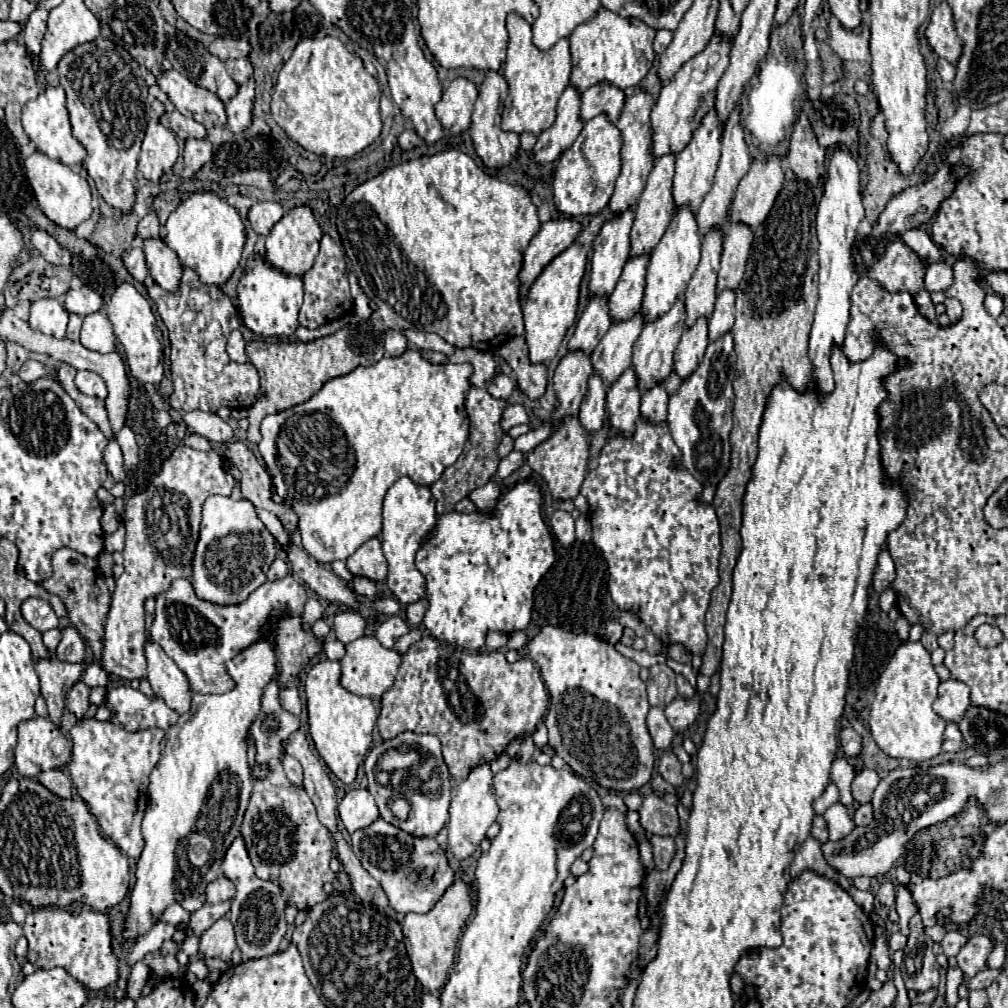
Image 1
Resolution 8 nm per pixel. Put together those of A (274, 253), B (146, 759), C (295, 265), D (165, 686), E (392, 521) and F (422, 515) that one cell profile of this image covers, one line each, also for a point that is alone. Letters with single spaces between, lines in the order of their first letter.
A C
B
D
E F

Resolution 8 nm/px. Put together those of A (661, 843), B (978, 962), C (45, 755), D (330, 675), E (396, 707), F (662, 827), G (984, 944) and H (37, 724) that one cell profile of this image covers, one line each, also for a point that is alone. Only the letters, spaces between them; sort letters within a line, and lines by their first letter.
A
B G
C H
D
E
F

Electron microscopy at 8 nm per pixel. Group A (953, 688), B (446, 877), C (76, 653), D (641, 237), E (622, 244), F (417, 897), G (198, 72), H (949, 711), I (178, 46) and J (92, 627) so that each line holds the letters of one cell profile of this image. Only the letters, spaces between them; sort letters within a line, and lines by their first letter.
A H
B F
C
D
E
G I
J

